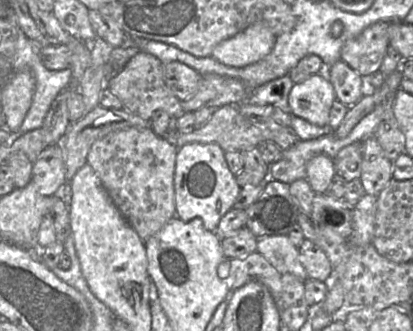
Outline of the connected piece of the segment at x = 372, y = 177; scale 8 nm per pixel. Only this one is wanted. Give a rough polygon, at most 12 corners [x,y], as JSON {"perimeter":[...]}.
{"perimeter":[[374,135],[361,141],[361,182],[379,196],[393,178]]}

